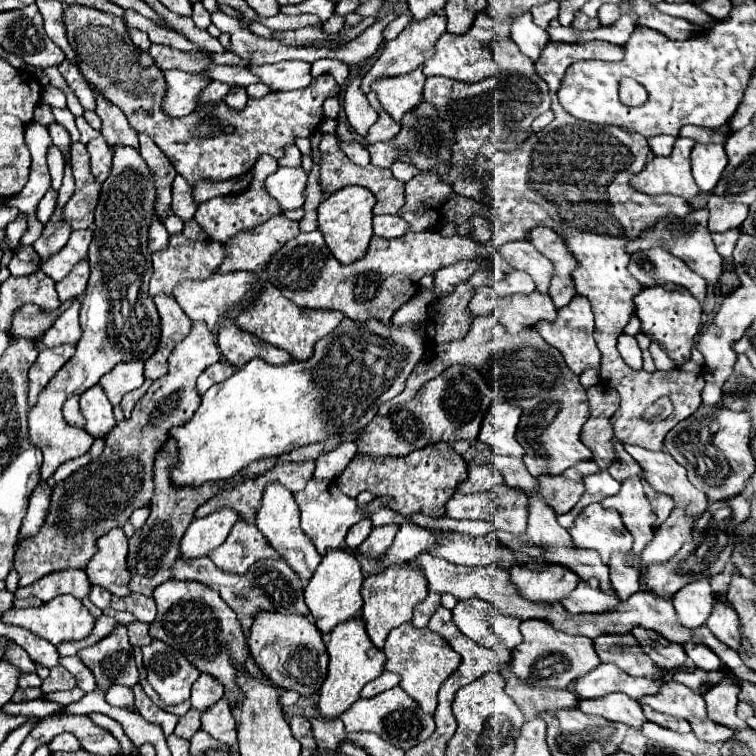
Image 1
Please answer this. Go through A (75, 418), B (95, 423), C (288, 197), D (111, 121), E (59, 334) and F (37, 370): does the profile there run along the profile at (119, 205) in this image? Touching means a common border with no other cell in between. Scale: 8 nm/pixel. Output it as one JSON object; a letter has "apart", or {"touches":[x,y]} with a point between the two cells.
{"A":{"touches":[64,416]},"B":{"touches":[88,389]},"C":"apart","D":{"touches":[125,144]},"E":{"touches":[79,320]},"F":{"touches":[54,375]}}

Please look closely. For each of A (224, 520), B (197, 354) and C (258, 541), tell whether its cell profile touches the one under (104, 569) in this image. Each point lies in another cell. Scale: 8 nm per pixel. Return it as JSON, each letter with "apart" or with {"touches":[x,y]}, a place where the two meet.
{"A":"apart","B":{"touches":[96,542]},"C":"apart"}

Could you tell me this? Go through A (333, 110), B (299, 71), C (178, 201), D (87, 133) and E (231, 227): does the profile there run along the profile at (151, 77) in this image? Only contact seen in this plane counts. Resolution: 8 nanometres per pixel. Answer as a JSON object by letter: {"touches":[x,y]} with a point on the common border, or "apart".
{"A":{"touches":[324,101]},"B":{"touches":[294,89]},"C":{"touches":[184,178]},"D":"apart","E":{"touches":[258,157]}}

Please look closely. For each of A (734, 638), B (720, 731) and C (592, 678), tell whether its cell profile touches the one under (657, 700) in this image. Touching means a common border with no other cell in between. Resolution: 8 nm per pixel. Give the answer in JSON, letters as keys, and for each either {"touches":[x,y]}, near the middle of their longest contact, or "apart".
{"A":"apart","B":{"touches":[697,717]},"C":{"touches":[653,693]}}

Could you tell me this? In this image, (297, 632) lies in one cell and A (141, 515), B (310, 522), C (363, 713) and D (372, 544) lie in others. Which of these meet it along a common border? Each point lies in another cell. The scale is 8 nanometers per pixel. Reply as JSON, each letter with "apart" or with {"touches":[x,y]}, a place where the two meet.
{"A":"apart","B":"apart","C":"apart","D":"apart"}

